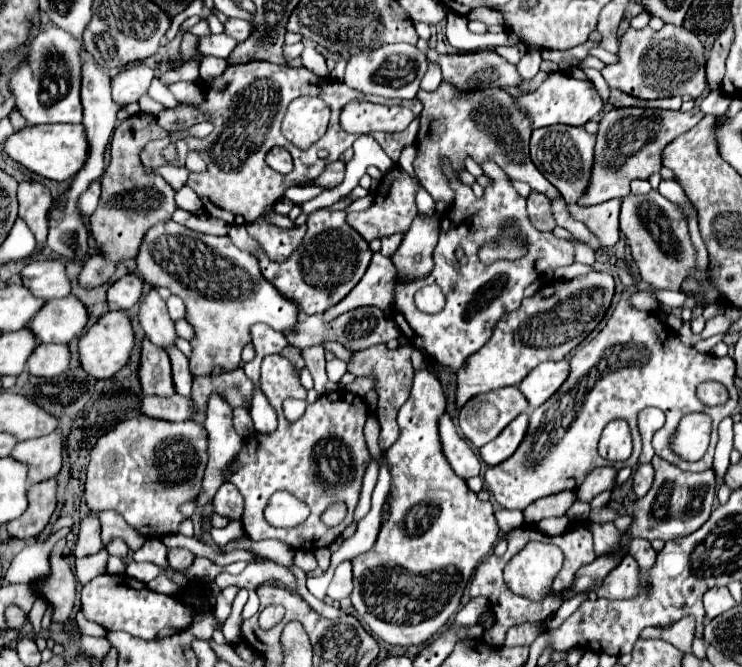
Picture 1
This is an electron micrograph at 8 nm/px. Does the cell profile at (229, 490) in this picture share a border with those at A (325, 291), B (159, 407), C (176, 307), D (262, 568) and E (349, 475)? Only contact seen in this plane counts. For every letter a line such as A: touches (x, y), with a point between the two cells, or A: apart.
A: apart
B: apart
C: apart
D: apart
E: touches (242, 495)

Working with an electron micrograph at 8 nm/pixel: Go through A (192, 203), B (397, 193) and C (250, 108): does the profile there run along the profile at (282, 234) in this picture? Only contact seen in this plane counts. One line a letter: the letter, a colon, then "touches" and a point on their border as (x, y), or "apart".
A: apart
B: apart
C: touches (255, 220)

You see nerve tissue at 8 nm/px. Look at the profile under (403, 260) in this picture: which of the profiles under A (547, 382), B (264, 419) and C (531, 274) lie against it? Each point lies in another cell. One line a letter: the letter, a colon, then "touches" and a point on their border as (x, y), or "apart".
A: apart
B: apart
C: touches (432, 258)

